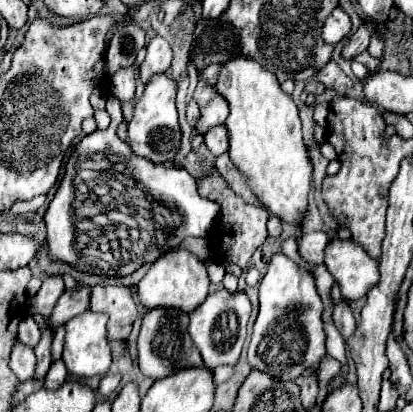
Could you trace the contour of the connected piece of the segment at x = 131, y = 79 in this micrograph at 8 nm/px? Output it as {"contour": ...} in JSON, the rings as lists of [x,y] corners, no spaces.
{"contour":[[[123,68],[111,76],[111,94],[121,102],[131,102],[135,98],[135,70]]]}

